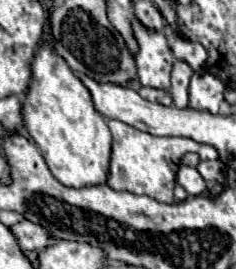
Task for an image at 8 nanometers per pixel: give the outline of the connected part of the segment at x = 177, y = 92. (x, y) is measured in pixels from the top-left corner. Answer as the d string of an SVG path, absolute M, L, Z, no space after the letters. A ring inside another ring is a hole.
M175 61L171 71L171 95L175 101L175 107L187 107L187 87L189 79L193 75L193 69L185 61Z

